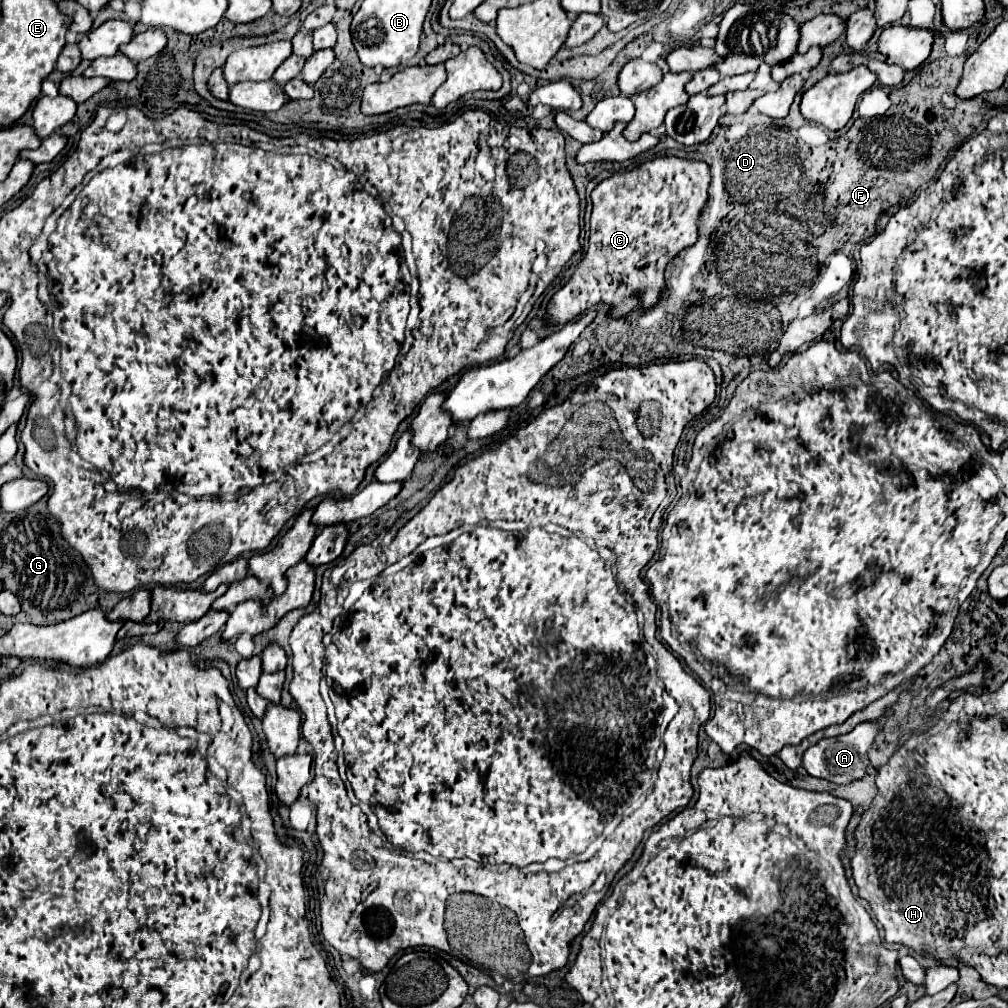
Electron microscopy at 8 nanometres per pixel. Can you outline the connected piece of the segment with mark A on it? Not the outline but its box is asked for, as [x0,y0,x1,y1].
[803,722,883,784]

